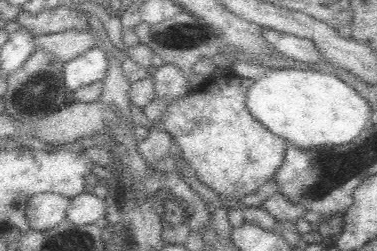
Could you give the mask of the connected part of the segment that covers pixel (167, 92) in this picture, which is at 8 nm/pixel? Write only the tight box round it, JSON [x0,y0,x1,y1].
[154,63,193,100]

